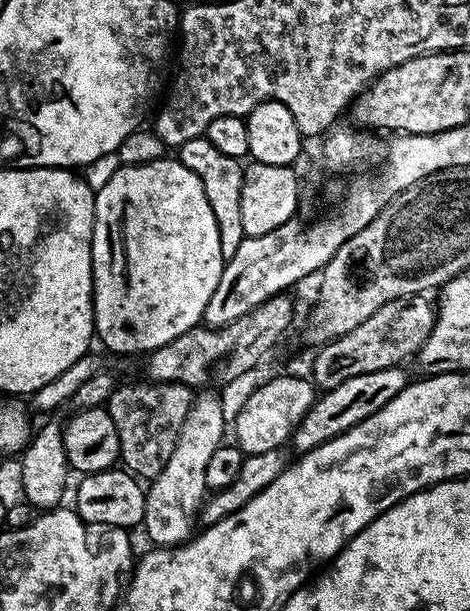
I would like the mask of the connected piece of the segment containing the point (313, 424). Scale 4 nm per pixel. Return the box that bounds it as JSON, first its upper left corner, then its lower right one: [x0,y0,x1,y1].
[290,367,410,454]

